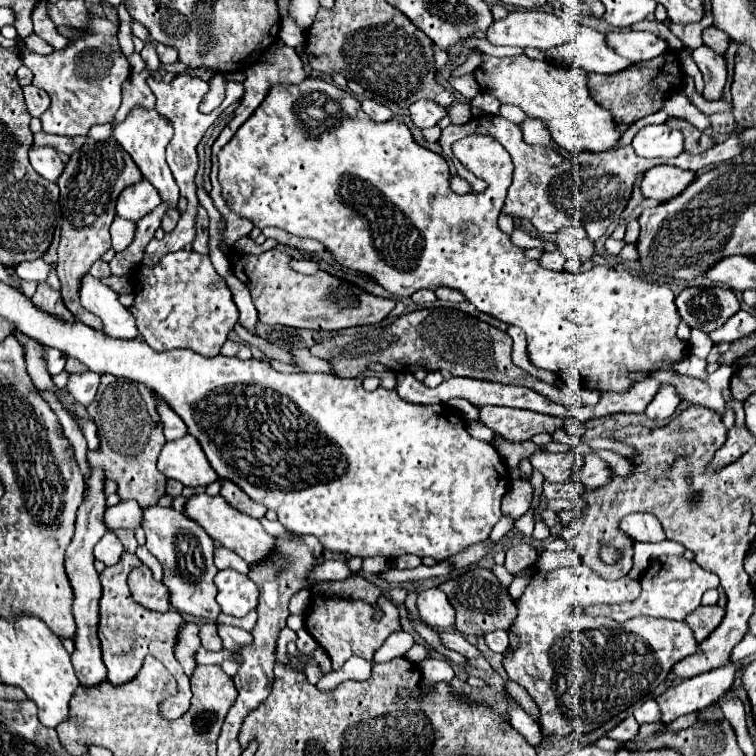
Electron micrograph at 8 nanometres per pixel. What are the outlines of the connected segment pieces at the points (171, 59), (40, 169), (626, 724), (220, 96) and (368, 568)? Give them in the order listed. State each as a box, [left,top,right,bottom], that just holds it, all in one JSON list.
[[156,45,178,65],[30,147,64,181],[606,715,638,743],[200,77,226,113],[362,557,390,573]]

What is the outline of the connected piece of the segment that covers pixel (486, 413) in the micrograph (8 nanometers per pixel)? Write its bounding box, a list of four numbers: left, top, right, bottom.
[480,405,564,443]

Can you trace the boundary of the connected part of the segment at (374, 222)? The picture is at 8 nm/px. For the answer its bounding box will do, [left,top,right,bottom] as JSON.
[218,77,688,391]

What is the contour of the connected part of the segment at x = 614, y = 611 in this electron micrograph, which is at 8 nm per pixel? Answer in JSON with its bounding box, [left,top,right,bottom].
[578,555,718,621]

